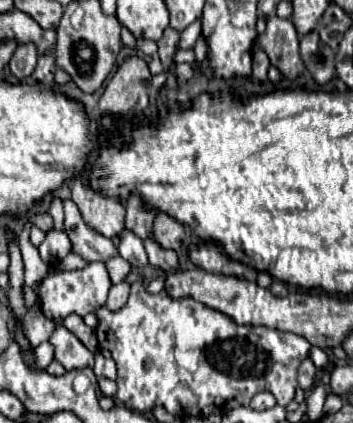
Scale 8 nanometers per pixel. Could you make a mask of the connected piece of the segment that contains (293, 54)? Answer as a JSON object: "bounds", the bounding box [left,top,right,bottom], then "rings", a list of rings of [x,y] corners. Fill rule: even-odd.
{"bounds":[256,16,304,78],"rings":[[[272,16],[266,20],[266,30],[256,36],[256,48],[262,48],[272,66],[276,66],[282,76],[296,78],[304,70],[304,62],[298,52],[298,32],[290,20]]]}

